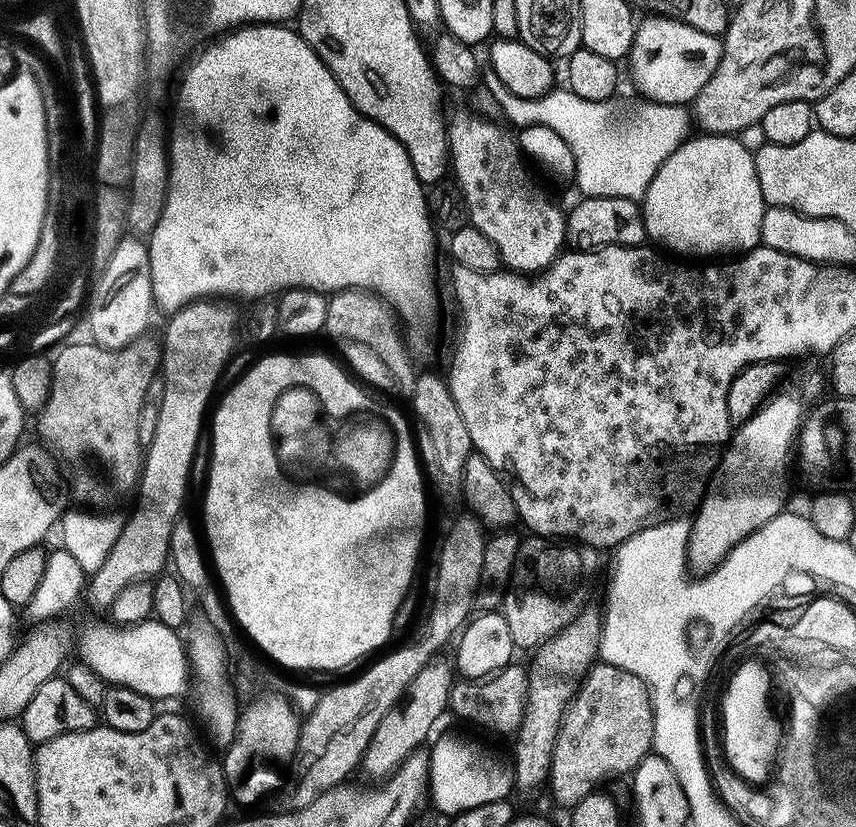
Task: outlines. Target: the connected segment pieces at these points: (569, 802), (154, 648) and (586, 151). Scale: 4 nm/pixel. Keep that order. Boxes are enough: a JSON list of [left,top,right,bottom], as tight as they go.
[[550,664,654,810],[78,618,190,702],[482,68,691,201]]

